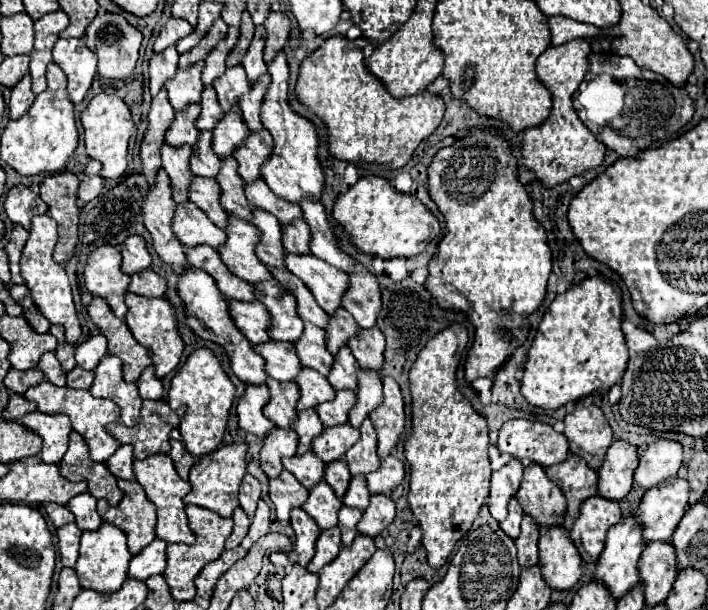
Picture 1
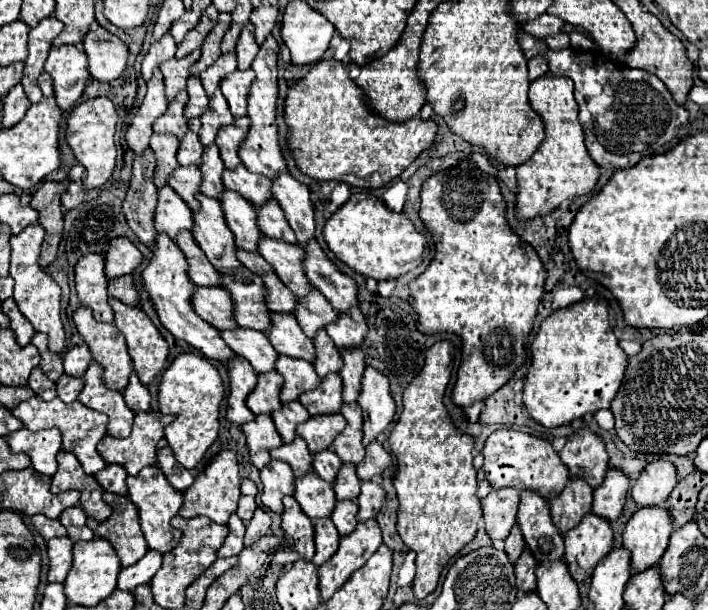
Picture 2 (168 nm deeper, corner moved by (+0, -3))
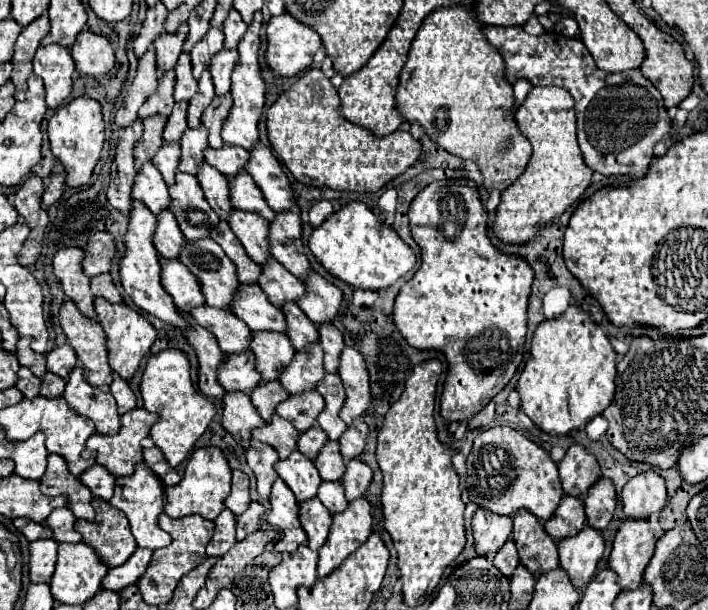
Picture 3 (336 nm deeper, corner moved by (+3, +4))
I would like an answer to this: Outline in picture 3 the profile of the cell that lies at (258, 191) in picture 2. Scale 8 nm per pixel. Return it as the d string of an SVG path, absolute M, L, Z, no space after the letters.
M224 144L224 148L220 150L206 148L206 162L230 180L238 176L242 170L246 170L248 160L250 160L250 154L244 148L236 148L228 144Z

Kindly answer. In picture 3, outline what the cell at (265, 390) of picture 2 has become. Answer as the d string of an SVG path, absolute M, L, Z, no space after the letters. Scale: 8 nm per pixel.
M242 352L242 354L228 354L228 364L224 364L224 372L220 372L220 384L224 384L226 392L244 392L250 394L256 386L262 382L262 374L256 370L256 356L252 352Z

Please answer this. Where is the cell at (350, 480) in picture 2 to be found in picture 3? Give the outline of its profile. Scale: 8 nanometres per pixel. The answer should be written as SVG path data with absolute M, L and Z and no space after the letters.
M328 442L324 446L324 452L320 452L320 458L314 464L316 464L322 480L338 482L344 476L344 468L346 468L346 462L340 454L340 444L338 442L336 444Z

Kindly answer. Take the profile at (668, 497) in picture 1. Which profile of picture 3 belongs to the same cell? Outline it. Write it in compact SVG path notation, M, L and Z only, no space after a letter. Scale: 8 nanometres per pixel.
M622 520L608 566L618 574L618 582L624 590L634 590L640 586L644 568L654 554L654 546L656 536L650 528L650 520Z

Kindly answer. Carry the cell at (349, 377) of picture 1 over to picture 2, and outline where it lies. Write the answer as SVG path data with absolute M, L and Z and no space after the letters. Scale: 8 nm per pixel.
M325 329L315 333L313 343L315 343L315 351L317 351L315 353L315 363L313 363L317 375L325 377L331 371L339 371L341 365L343 365L343 359L339 355L339 349L335 347L335 343L331 343Z

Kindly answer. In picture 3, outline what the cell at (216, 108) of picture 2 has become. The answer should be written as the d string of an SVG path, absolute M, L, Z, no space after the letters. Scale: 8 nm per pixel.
M204 72L204 76L198 82L198 94L190 100L190 106L188 106L188 126L190 128L198 128L202 124L200 122L202 112L212 104L214 98L216 98L216 92L214 92L210 72Z

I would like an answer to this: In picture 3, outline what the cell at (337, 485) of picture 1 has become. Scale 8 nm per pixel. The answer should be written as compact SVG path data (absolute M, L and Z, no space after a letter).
M310 428L308 432L304 432L300 436L300 444L298 444L298 450L310 458L310 460L316 460L316 456L320 454L322 446L328 442L328 436L324 436L324 430L322 428Z

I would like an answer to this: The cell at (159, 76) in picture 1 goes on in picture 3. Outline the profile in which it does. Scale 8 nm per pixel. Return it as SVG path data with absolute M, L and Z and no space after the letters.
M156 4L156 8L148 8L144 26L138 34L138 38L134 40L134 52L136 58L142 58L144 52L148 50L150 44L154 44L154 40L164 32L164 20L168 16L168 10L164 8L164 4Z

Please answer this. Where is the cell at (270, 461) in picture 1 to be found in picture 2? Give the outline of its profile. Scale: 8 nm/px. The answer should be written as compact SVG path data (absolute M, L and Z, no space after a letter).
M255 415L255 419L251 423L245 423L241 431L245 433L245 439L247 439L249 459L257 469L269 463L271 459L269 449L283 445L279 433L275 431L273 419L269 415Z

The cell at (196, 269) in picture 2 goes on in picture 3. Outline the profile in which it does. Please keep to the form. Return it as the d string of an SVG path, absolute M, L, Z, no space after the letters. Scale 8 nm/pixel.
M164 210L158 220L160 224L156 228L156 250L166 260L178 260L184 248L184 234L180 232L180 226L170 210Z

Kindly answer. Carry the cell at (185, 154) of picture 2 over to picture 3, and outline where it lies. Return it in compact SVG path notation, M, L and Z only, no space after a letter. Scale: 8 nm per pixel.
M182 100L174 106L174 112L168 118L168 124L166 124L166 130L164 130L164 140L166 142L180 142L182 134L188 130L186 114L188 114L188 102Z

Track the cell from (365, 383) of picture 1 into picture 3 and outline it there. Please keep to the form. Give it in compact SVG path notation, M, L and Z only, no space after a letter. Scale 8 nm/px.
M322 324L318 330L320 330L320 344L324 348L324 368L330 374L338 374L340 354L344 350L344 336L334 324Z

